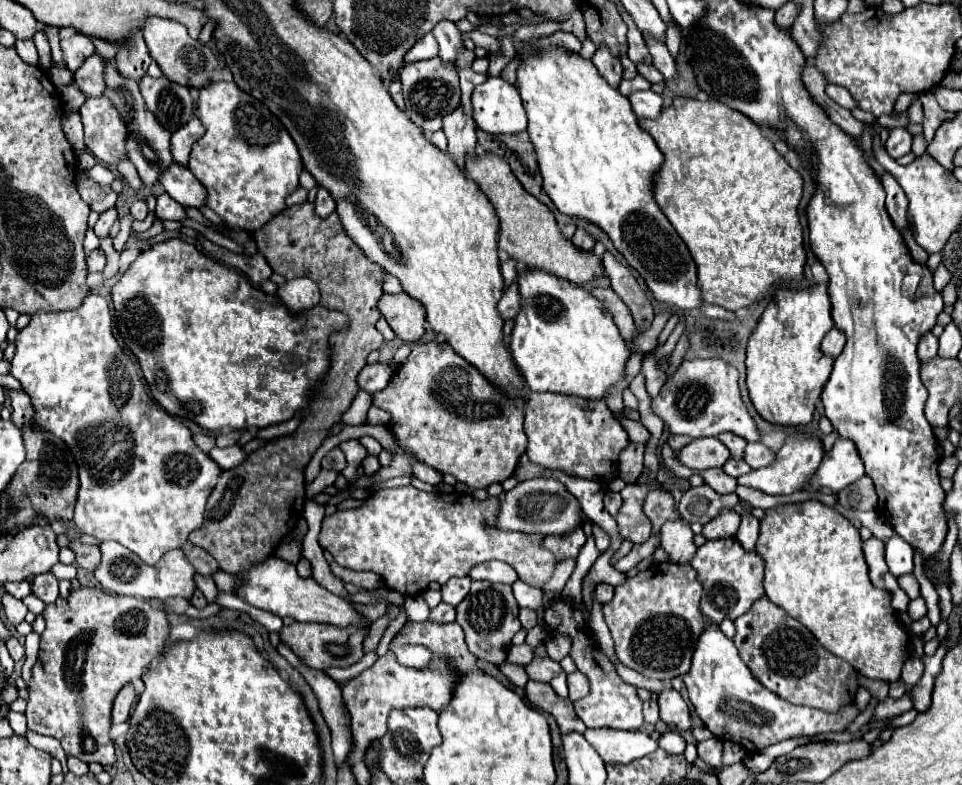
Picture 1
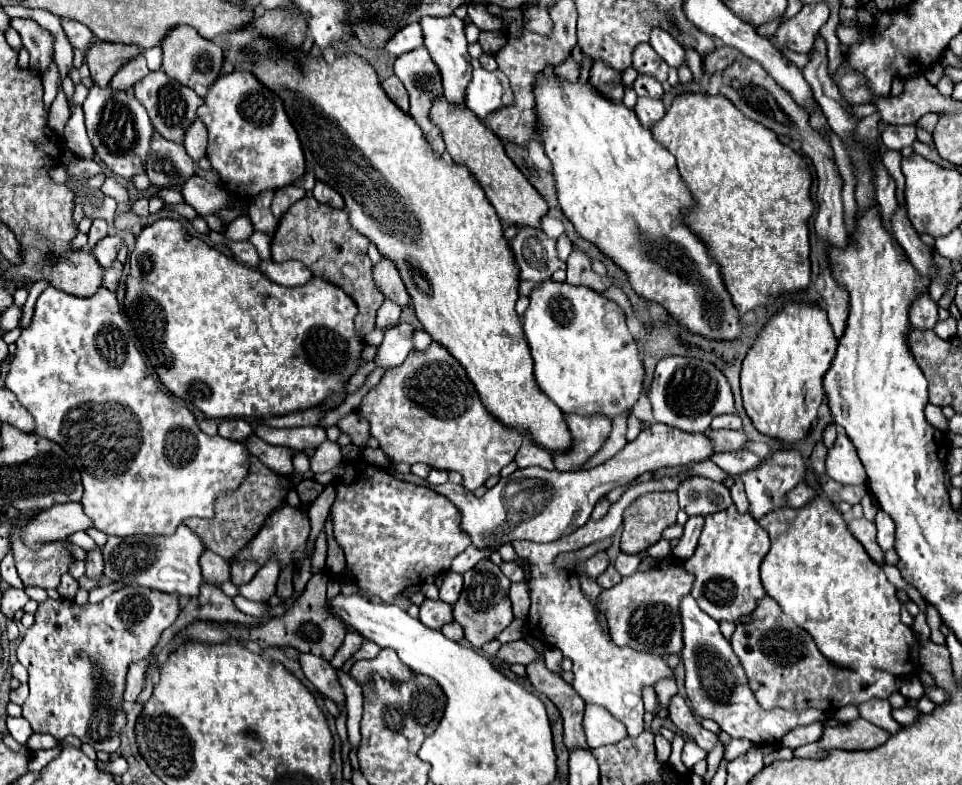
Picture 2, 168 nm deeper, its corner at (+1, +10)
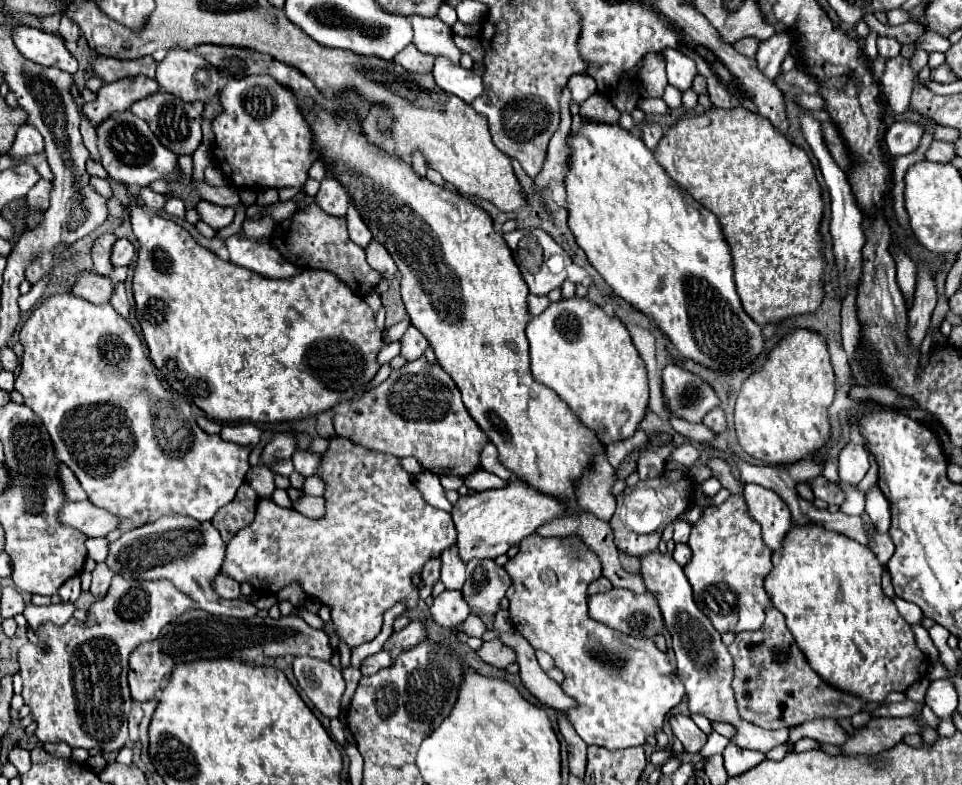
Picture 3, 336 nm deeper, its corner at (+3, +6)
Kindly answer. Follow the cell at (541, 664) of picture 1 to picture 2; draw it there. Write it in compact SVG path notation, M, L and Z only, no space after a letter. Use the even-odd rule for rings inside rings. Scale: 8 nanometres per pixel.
M515 640L515 642L503 644L497 650L497 658L507 664L525 664L527 666L533 660L537 660L537 652L525 640Z

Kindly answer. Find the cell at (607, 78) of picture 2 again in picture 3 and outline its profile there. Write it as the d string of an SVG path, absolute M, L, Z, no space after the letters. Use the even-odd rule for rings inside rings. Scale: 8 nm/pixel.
M595 92L591 94L583 104L581 104L581 116L585 116L587 120L601 120L607 124L617 124L619 122L619 110L611 104L611 100L601 94Z

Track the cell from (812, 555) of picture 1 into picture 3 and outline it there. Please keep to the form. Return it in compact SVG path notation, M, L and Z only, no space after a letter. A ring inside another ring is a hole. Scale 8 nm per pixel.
M817 524L793 526L785 538L781 550L773 552L773 570L765 580L765 590L771 604L785 616L787 628L801 646L811 668L829 684L841 686L847 692L857 694L857 680L871 690L885 692L883 696L871 696L869 702L883 702L889 692L905 692L913 682L927 674L929 660L917 648L911 626L901 618L891 598L881 590L883 566L871 548L857 544L855 540L827 530Z

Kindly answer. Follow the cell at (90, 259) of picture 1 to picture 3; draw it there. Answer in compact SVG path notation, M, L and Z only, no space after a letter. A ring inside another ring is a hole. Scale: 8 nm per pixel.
M117 240L111 250L111 264L113 266L129 266L135 256L135 248L129 240Z

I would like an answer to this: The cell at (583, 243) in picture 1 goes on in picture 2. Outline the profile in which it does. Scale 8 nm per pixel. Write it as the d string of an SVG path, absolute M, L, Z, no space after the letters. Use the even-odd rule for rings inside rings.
M573 248L567 260L567 282L573 286L587 286L595 292L603 292L607 286L601 276L591 270L591 260L579 248Z

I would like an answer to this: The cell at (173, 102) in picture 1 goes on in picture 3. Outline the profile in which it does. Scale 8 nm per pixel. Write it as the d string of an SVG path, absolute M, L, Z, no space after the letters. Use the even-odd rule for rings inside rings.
M155 92L153 96L147 96L145 100L137 100L131 106L131 112L135 116L141 116L147 120L149 128L155 132L155 136L161 140L165 148L175 152L177 156L181 154L193 154L197 146L201 144L201 122L203 122L203 102L183 102L181 98L169 94L169 92Z

